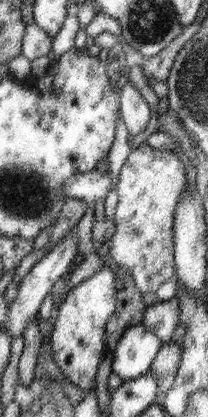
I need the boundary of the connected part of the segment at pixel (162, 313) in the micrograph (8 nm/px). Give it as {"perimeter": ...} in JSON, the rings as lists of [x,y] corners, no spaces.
{"perimeter":[[[175,298],[169,301],[159,301],[147,306],[143,313],[142,324],[150,328],[162,343],[171,342],[173,332],[180,325],[180,302]]]}

